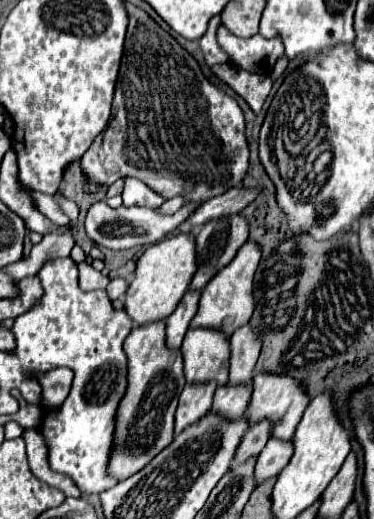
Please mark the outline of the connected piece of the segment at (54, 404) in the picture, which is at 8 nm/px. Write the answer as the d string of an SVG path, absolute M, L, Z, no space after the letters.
M56 368L50 372L38 372L32 374L42 386L42 402L40 406L46 410L60 410L62 402L66 400L72 384L72 372L68 368Z

